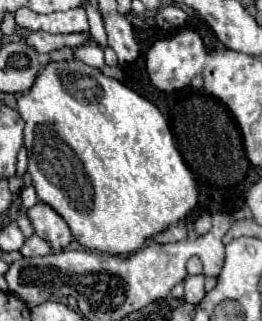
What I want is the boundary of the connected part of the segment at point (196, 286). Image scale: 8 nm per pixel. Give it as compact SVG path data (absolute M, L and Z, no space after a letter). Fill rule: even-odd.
M196 275L196 277L188 277L184 281L184 299L188 303L194 303L198 305L204 297L204 275Z

